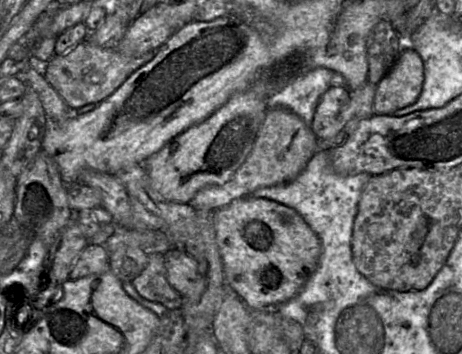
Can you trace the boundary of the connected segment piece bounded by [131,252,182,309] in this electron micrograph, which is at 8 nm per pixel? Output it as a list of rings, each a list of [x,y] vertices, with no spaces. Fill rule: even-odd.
[[[150,253],[147,266],[131,282],[147,300],[157,302],[166,309],[180,309],[182,298],[167,280],[163,254]]]

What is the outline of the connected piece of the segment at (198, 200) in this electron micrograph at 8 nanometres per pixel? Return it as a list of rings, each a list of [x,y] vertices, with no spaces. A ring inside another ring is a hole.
[[[269,108],[250,154],[233,178],[223,185],[200,189],[189,204],[195,210],[215,211],[259,188],[290,182],[306,168],[316,151],[317,137],[298,115],[284,108]]]

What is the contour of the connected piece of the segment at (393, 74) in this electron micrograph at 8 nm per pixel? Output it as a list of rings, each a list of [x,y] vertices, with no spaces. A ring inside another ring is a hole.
[[[403,46],[396,62],[376,87],[373,113],[393,115],[419,97],[424,82],[424,66],[419,54]]]

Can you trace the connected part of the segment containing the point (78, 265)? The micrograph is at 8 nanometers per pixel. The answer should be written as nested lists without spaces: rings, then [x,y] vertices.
[[[88,243],[73,262],[68,276],[78,279],[109,270],[109,257],[104,245]]]

